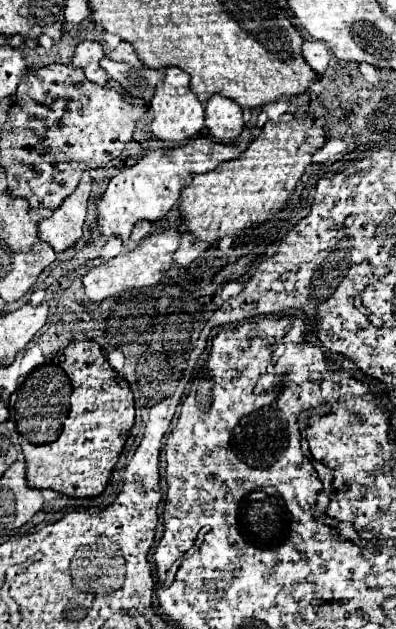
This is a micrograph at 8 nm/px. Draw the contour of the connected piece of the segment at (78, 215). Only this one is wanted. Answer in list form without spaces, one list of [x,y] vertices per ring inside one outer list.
[[[84,172],[76,192],[64,200],[64,208],[58,208],[52,218],[44,218],[38,224],[40,238],[48,242],[56,254],[72,248],[82,238],[82,226],[86,220],[86,202],[90,196],[92,180]]]

